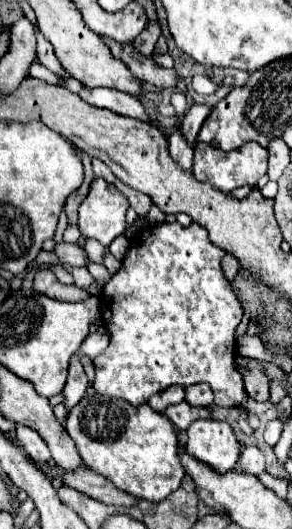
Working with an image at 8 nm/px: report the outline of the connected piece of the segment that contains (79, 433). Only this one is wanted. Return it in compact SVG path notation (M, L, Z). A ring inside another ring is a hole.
M101 395L85 397L81 403L77 403L69 415L67 415L67 433L73 439L83 463L87 469L103 475L109 479L117 489L137 497L137 499L147 499L147 501L161 501L167 495L171 495L179 485L185 475L179 457L177 457L177 429L169 419L161 413L151 411L149 405L141 405L139 409L125 403L123 399L105 399Z

